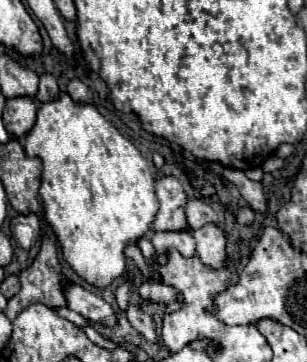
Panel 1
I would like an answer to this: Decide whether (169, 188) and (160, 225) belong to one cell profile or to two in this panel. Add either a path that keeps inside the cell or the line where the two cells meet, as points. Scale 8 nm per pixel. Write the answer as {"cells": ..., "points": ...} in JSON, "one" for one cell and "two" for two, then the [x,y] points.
{"cells":"one","points":[[164,182],[160,189],[164,217]]}

